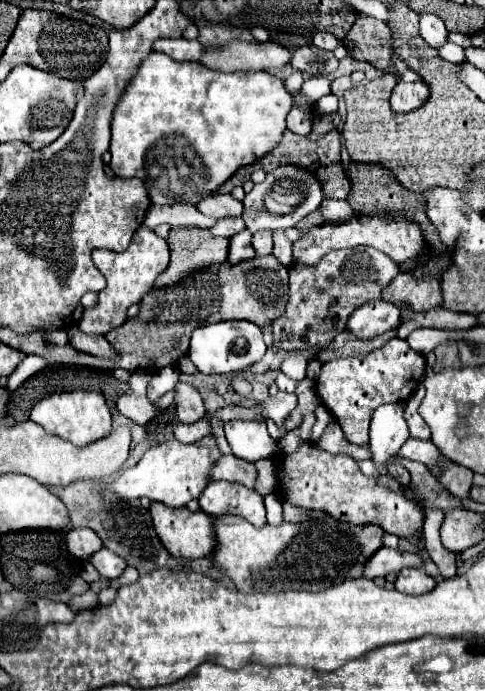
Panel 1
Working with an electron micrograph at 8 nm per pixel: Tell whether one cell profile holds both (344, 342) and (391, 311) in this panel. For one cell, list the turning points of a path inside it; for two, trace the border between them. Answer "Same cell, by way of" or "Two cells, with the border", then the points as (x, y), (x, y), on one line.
Two cells, with the border (346, 330), (357, 339), (369, 340), (387, 331), (396, 329)

